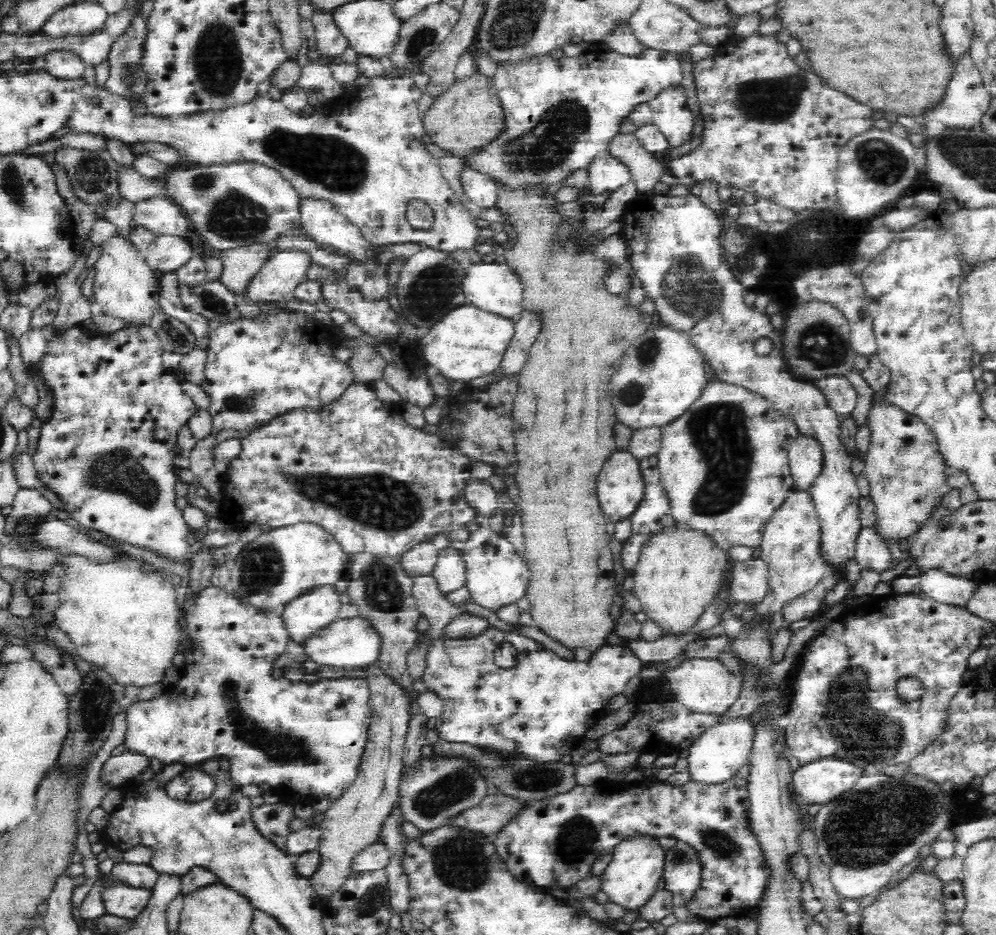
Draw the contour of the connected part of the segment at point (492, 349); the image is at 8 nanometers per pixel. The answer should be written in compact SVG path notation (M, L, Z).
M466 302L460 304L441 316L439 321L430 328L428 334L417 343L417 346L422 347L424 357L428 359L430 367L436 367L440 374L445 377L450 377L454 380L463 380L468 384L473 378L490 374L499 367L502 355L508 348L512 338L516 332L516 321L510 317L502 316L500 313L492 313L484 309L476 307L476 305Z

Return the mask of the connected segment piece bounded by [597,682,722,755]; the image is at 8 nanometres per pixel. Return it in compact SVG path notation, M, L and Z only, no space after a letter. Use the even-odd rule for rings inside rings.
M643 682L642 685L644 686L635 696L637 703L635 716L615 732L604 734L603 737L597 739L598 749L603 754L612 755L616 752L629 751L634 747L644 747L646 752L652 752L656 755L672 751L679 752L689 748L696 737L700 736L702 732L706 732L708 728L712 728L716 724L716 720L722 718L693 714L683 704L678 703L666 688L663 689L663 693L655 694L651 683ZM668 698L671 698L669 703Z

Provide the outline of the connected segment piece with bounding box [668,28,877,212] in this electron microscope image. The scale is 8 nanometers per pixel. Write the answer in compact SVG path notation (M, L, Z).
M760 28L752 32L752 34L748 34L748 36L731 35L723 44L713 47L706 58L692 63L692 76L694 76L694 92L696 92L702 114L700 144L694 146L690 152L672 158L672 161L668 162L668 173L677 178L693 178L696 182L706 182L706 180L714 182L718 190L722 188L730 191L742 190L742 192L752 194L756 199L766 199L795 212L824 210L824 208L827 210L830 206L836 204L834 178L836 178L839 168L840 149L861 133L874 129L877 117L875 112L872 112L868 106L853 100L848 93L832 87L824 77L814 71L814 68L812 70L802 69L802 66L790 55L788 41L782 41L778 37L778 33L762 33Z

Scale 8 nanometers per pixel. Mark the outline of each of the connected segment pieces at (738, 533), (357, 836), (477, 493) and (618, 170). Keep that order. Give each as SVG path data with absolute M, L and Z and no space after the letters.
M720 375L710 378L704 384L704 389L702 389L700 396L680 416L661 426L661 445L657 452L660 482L668 495L675 523L688 525L692 529L698 529L698 531L712 536L714 541L724 550L738 545L746 545L752 548L760 546L765 526L768 524L775 508L785 499L789 492L795 490L794 479L789 467L788 450L790 443L796 438L797 434L798 425L794 421L794 415L786 413L782 409L776 409L774 401L770 401L766 395L762 395L762 393L758 393L754 389L745 388L745 386L725 382Z
M372 662L364 668L369 688L371 724L358 778L344 792L340 800L332 803L325 812L321 824L324 836L320 842L323 864L314 873L312 885L324 900L348 878L350 860L363 848L377 842L378 827L395 803L401 784L402 753L410 722L415 716L412 709L412 693L402 681L384 672L380 663Z
M470 475L465 480L463 495L468 506L476 509L489 518L494 510L498 508L497 500L500 492L494 489L492 484L486 482L486 479Z
M600 152L595 160L588 166L589 181L588 186L590 194L598 197L604 192L613 192L620 186L628 184L630 173L626 166L614 160L607 152Z

